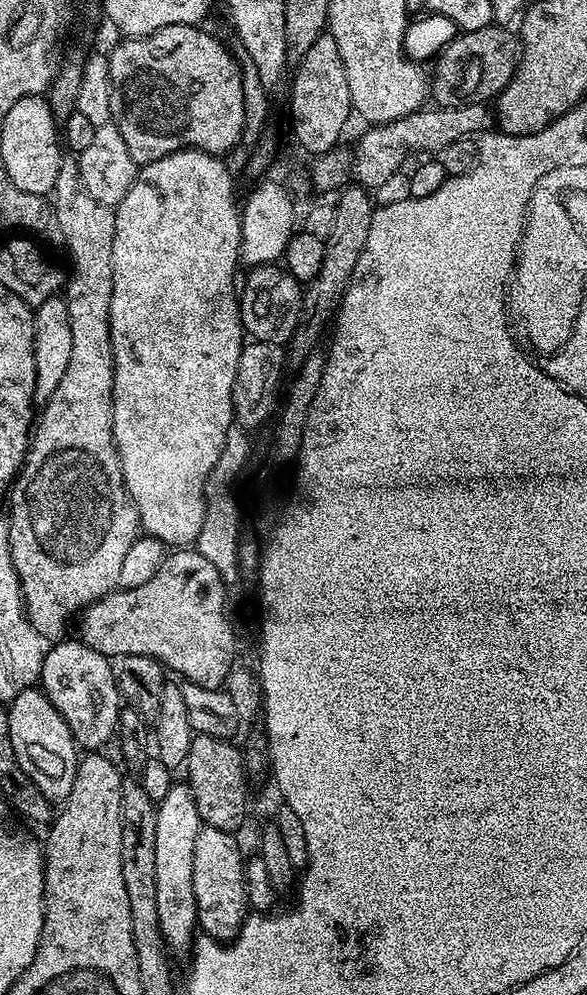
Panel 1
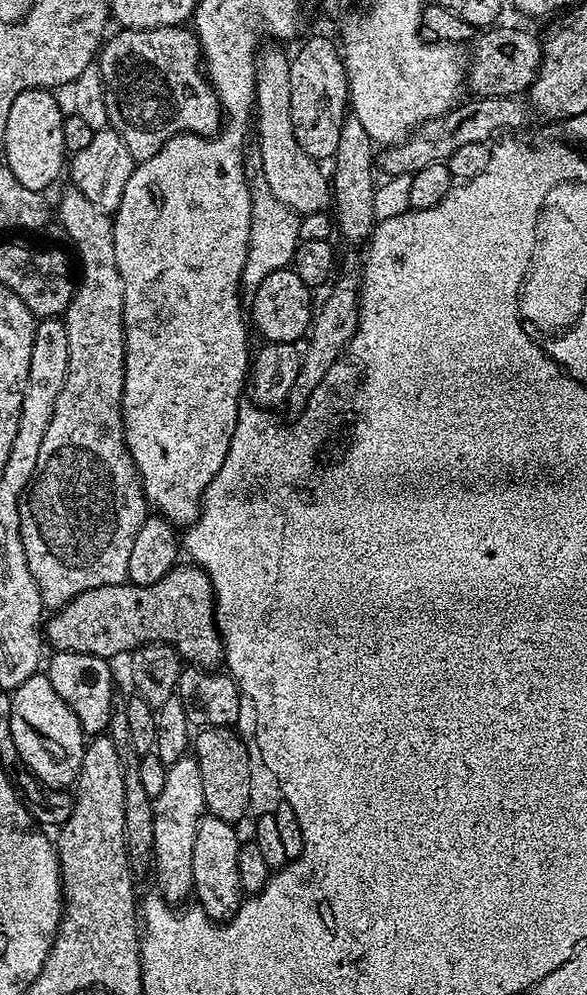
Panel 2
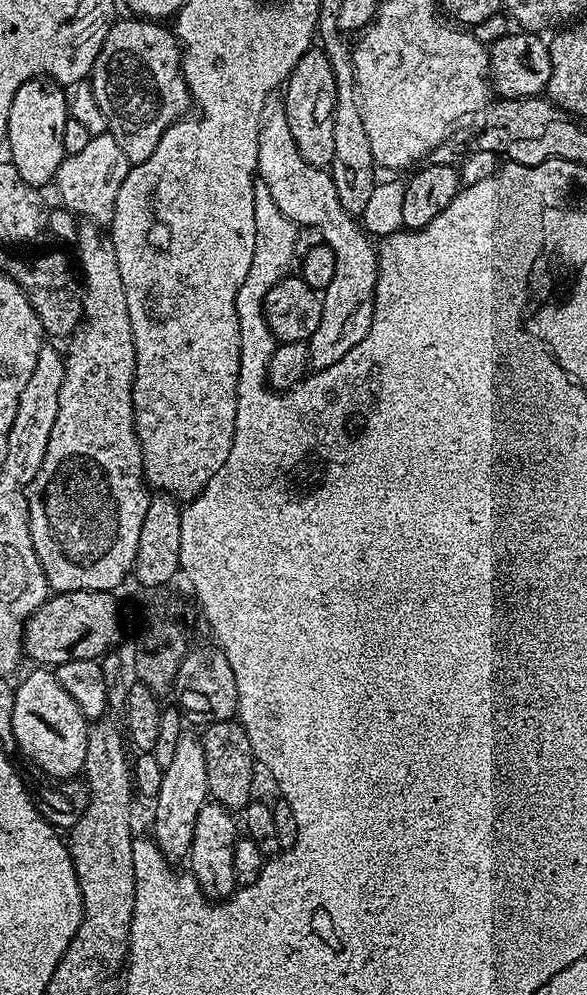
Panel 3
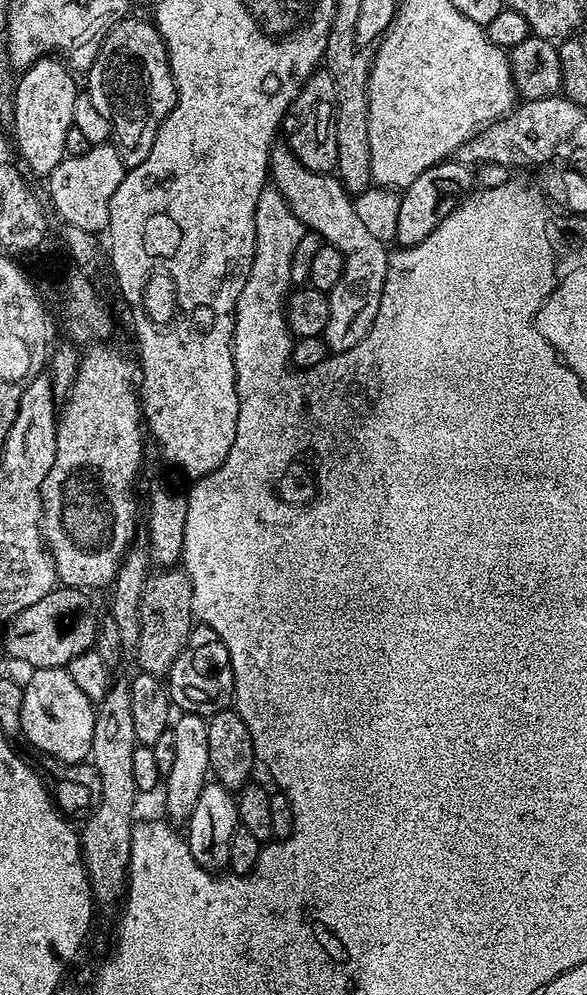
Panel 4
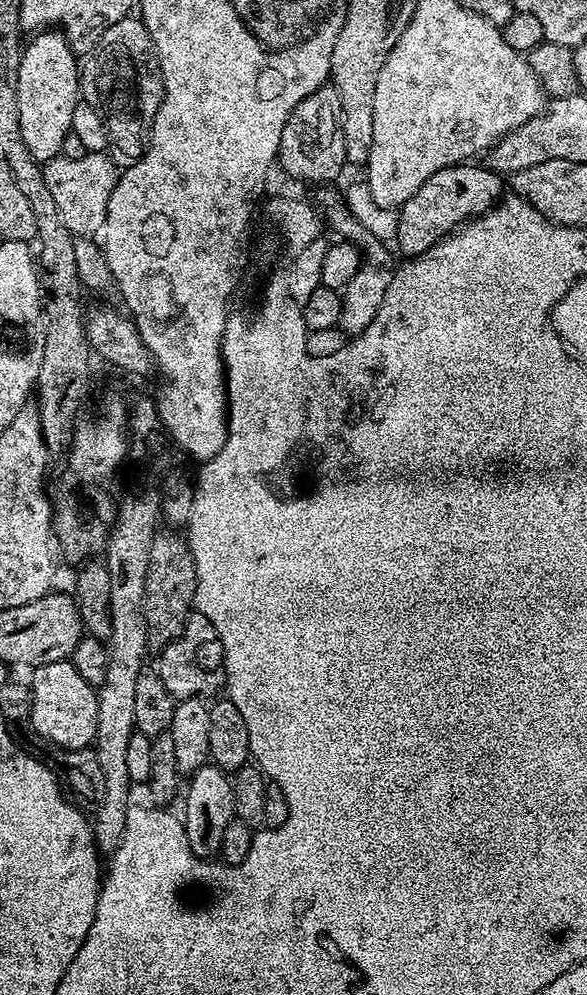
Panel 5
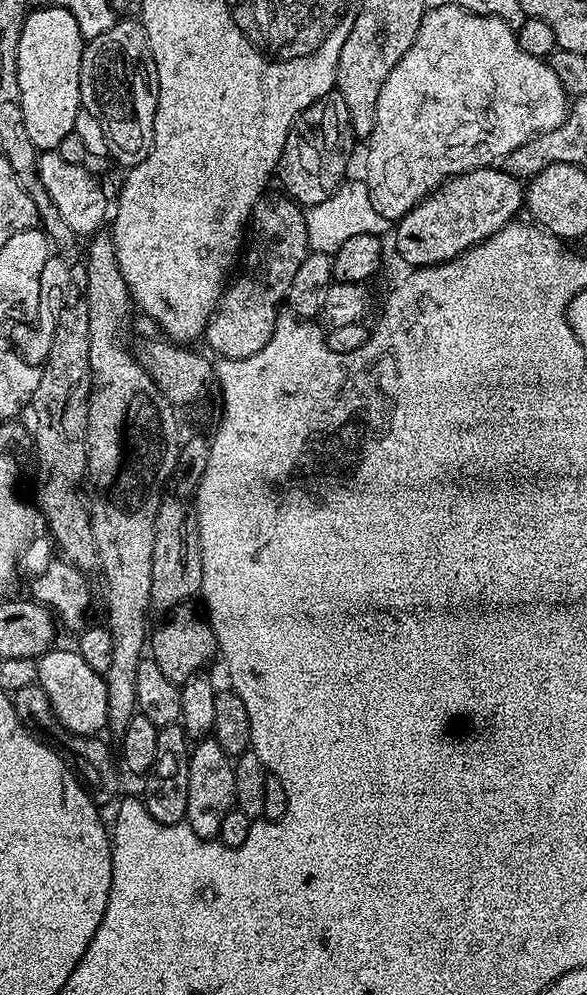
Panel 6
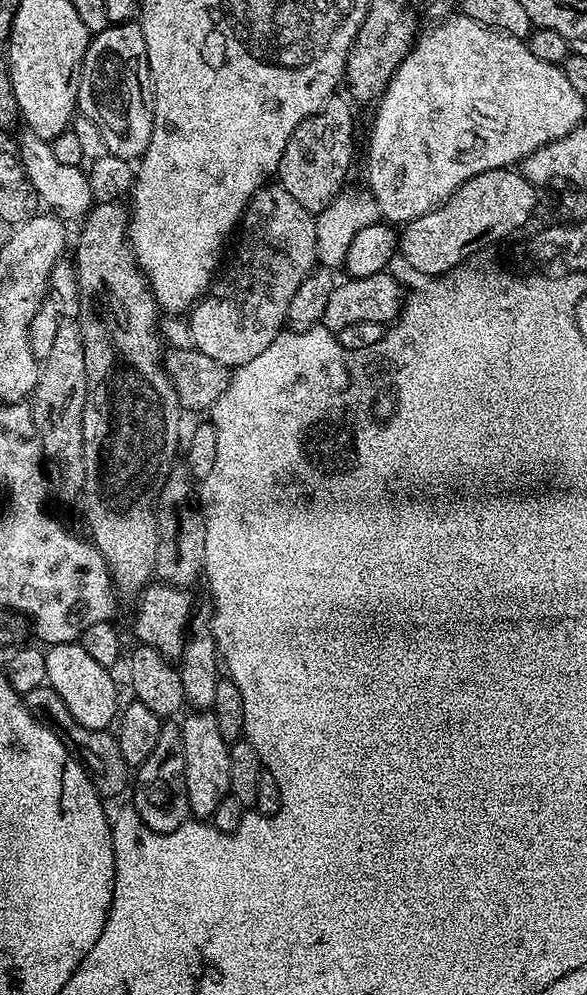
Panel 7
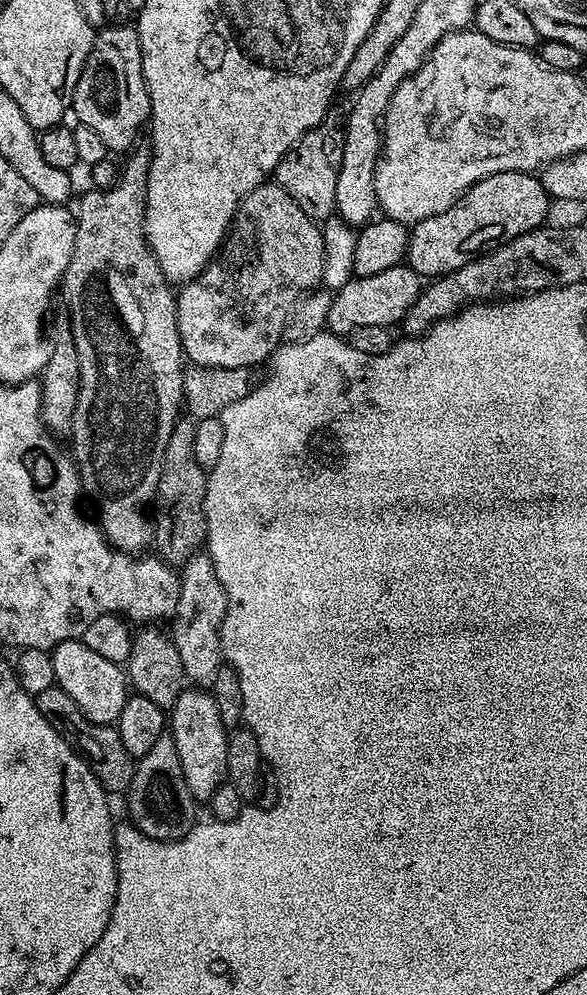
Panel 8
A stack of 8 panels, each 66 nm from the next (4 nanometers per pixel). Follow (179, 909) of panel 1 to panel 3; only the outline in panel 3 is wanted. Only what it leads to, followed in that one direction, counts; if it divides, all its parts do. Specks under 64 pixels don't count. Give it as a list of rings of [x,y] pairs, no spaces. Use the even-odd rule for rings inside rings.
[[[181,731],[178,738],[178,747],[174,749],[174,758],[170,762],[170,766],[164,768],[162,774],[162,790],[158,790],[158,794],[154,798],[156,804],[156,813],[152,816],[152,832],[156,844],[164,851],[165,856],[173,862],[183,861],[188,855],[192,839],[194,838],[194,822],[198,822],[198,810],[202,810],[202,806],[209,799],[208,783],[206,782],[206,750],[202,750],[202,742],[197,733]]]

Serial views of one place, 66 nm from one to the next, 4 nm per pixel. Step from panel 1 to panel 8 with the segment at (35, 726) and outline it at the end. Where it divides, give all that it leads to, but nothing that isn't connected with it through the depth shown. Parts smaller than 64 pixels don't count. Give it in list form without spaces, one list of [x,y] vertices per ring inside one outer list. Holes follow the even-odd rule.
[[[83,639],[62,642],[51,649],[51,654],[56,683],[59,688],[66,690],[66,694],[70,694],[70,698],[74,698],[78,710],[82,710],[82,714],[86,714],[90,722],[115,725],[122,714],[122,706],[130,695],[125,669],[107,658],[102,658],[102,654],[95,650],[90,650]]]

